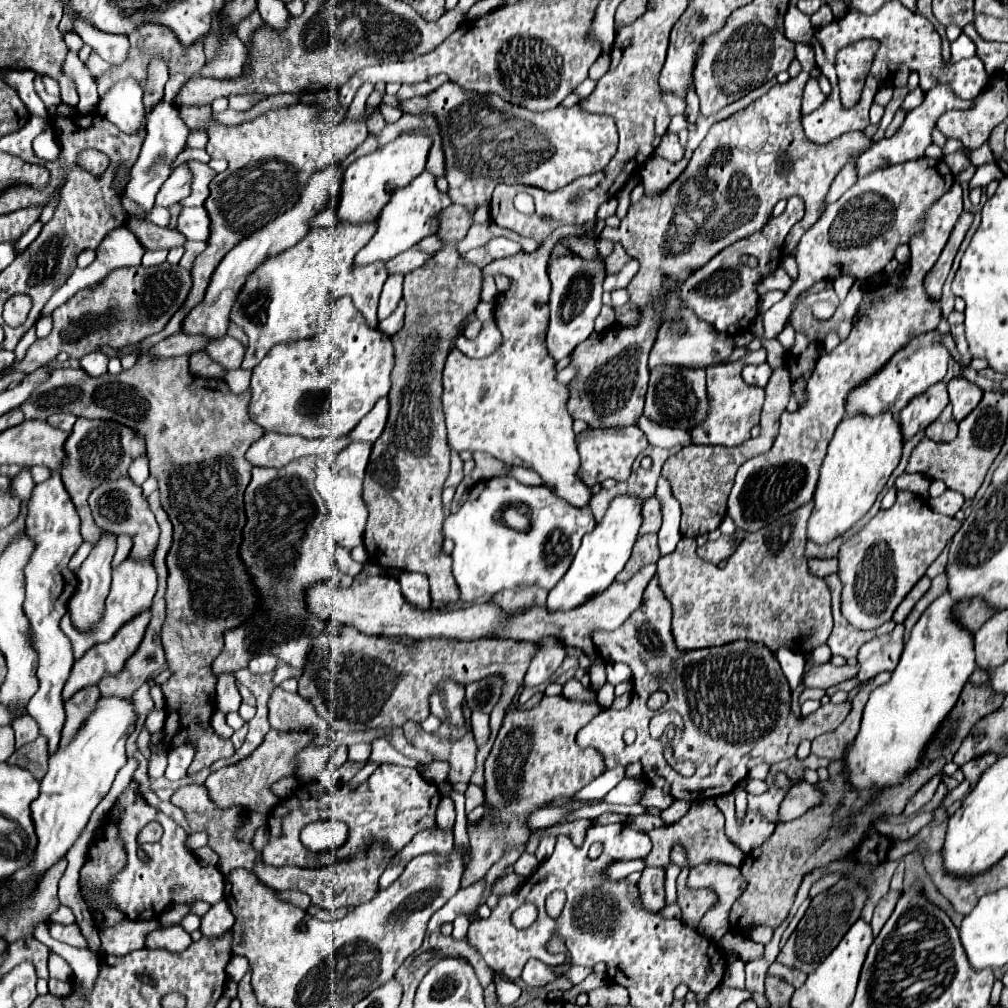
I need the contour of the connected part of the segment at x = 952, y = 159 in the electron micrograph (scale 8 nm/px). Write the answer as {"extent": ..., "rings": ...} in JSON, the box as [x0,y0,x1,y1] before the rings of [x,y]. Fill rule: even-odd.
{"extent":[944,151,970,173],"rings":[[[960,151],[954,153],[954,155],[946,155],[944,161],[946,161],[946,165],[952,169],[952,173],[960,173],[960,171],[964,171],[964,169],[970,167],[968,157],[966,157],[964,153],[960,153]]]}

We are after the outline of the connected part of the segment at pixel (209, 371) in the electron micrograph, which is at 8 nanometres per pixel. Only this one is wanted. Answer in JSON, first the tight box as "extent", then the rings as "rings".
{"extent":[190,351,226,379],"rings":[[[200,351],[190,357],[190,373],[194,373],[194,377],[220,379],[226,371],[218,363],[214,363],[210,357],[206,357],[204,351]]]}

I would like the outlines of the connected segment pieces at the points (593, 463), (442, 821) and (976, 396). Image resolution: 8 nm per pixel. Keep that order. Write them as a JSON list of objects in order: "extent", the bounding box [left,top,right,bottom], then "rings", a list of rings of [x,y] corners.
[{"extent":[576,427,648,487],"rings":[[[588,427],[584,433],[576,435],[578,453],[580,453],[580,469],[578,479],[588,487],[602,483],[604,479],[624,481],[630,475],[630,467],[634,459],[648,447],[646,435],[636,427],[608,427],[608,429],[592,429]]]},{"extent":[436,797,454,829],"rings":[[[448,797],[442,798],[438,805],[438,813],[436,813],[436,823],[442,829],[452,829],[454,827],[454,803]]]},{"extent":[948,379,982,421],"rings":[[[952,379],[948,383],[948,393],[956,421],[962,421],[982,399],[982,389],[966,379]]]}]

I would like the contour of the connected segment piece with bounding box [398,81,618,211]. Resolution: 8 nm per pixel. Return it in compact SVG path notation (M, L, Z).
M444 83L426 97L398 101L402 113L430 111L440 121L444 153L446 153L446 179L450 183L452 203L464 205L470 211L490 203L492 191L498 183L506 185L536 185L538 189L554 191L572 183L582 175L592 175L604 169L618 149L618 131L612 117L594 115L580 107L556 107L544 113L528 111L524 107L504 101L500 95L466 91L456 83Z

